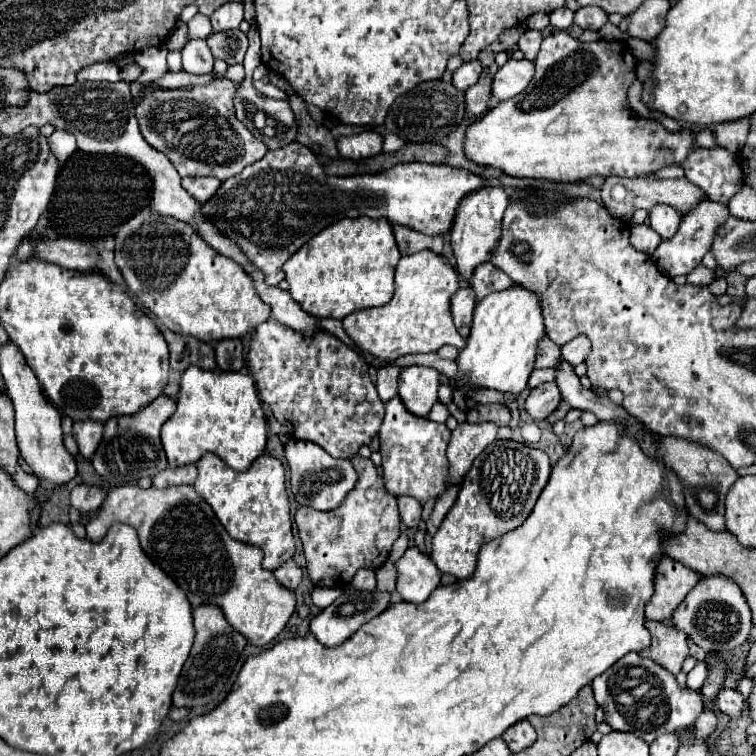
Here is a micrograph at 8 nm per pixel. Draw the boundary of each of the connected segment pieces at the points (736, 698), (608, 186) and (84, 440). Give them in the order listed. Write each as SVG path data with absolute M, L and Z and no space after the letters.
M724 688L718 692L716 704L718 704L720 712L724 712L728 716L738 716L744 710L744 696L734 688Z
M608 176L604 180L602 186L602 200L604 206L610 210L610 214L614 214L620 220L628 220L630 212L636 208L650 208L658 202L662 204L670 204L674 206L680 214L684 214L686 210L690 210L692 206L698 204L698 200L704 200L706 196L702 196L702 190L698 190L698 186L690 184L688 178L678 178L678 180L658 180L654 176L636 176L636 178L620 178L620 176Z
M78 422L78 424L74 424L72 436L74 436L74 440L80 448L80 454L86 460L92 460L96 448L98 448L98 442L102 438L102 424L98 424L98 422Z

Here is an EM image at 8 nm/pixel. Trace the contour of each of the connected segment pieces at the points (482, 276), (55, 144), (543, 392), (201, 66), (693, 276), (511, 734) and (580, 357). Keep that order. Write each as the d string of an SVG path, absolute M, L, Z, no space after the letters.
M490 262L480 264L474 268L472 278L470 278L470 288L476 294L476 300L480 302L484 296L496 292L496 290L504 290L506 286L512 286L514 282L502 274L502 270L498 270L496 266L490 266Z
M56 130L50 138L48 138L48 146L50 146L50 152L56 156L56 160L60 164L64 164L76 150L76 140L72 134L64 132L64 130Z
M546 382L530 392L526 400L526 412L534 420L544 420L558 408L560 402L562 402L562 394L556 382Z
M190 40L182 50L182 64L184 64L184 70L192 74L212 72L214 56L206 40Z
M696 266L688 276L686 276L688 284L696 284L696 286L708 286L714 280L714 270L706 268L706 266Z
M520 720L514 726L510 726L504 734L502 734L504 742L508 744L510 752L520 752L524 748L528 748L534 740L536 740L536 730L530 726L528 720Z
M584 334L572 338L568 344L562 346L562 358L566 362L570 362L572 366L584 362L588 358L588 354L590 354L590 340Z

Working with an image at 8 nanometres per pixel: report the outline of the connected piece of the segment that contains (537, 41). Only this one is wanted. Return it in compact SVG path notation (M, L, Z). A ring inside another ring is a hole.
M526 30L526 32L520 36L520 40L518 40L518 48L524 52L524 56L526 56L528 60L534 60L536 54L538 54L538 50L540 50L542 40L544 40L542 32L538 32L538 30Z

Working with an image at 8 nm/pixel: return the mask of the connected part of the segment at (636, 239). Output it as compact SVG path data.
M640 224L640 226L630 228L630 242L632 242L634 248L638 248L638 250L642 250L646 254L654 254L654 250L662 242L662 238L650 226Z

